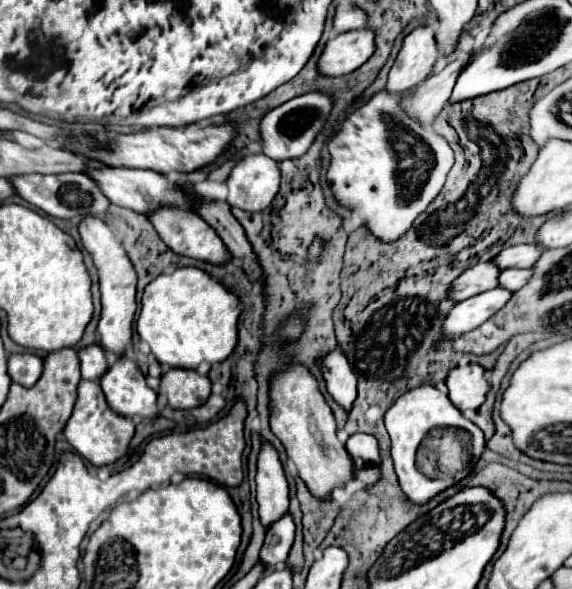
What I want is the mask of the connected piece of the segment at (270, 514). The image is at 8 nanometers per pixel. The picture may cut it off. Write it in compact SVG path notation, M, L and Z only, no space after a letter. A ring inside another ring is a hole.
M263 441L263 449L259 453L257 463L257 503L259 503L259 519L265 529L279 521L289 507L289 487L279 461L277 451L271 443Z

